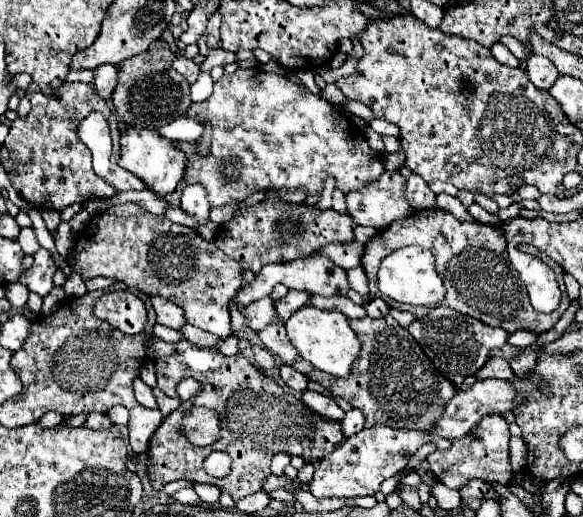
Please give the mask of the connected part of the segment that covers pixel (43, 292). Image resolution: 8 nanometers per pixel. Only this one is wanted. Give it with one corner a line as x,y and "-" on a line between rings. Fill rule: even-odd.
40,247
40,251
34,255
34,265
20,277
20,283
26,285
30,291
38,293
40,297
46,297
54,287
54,273
56,263
50,249

